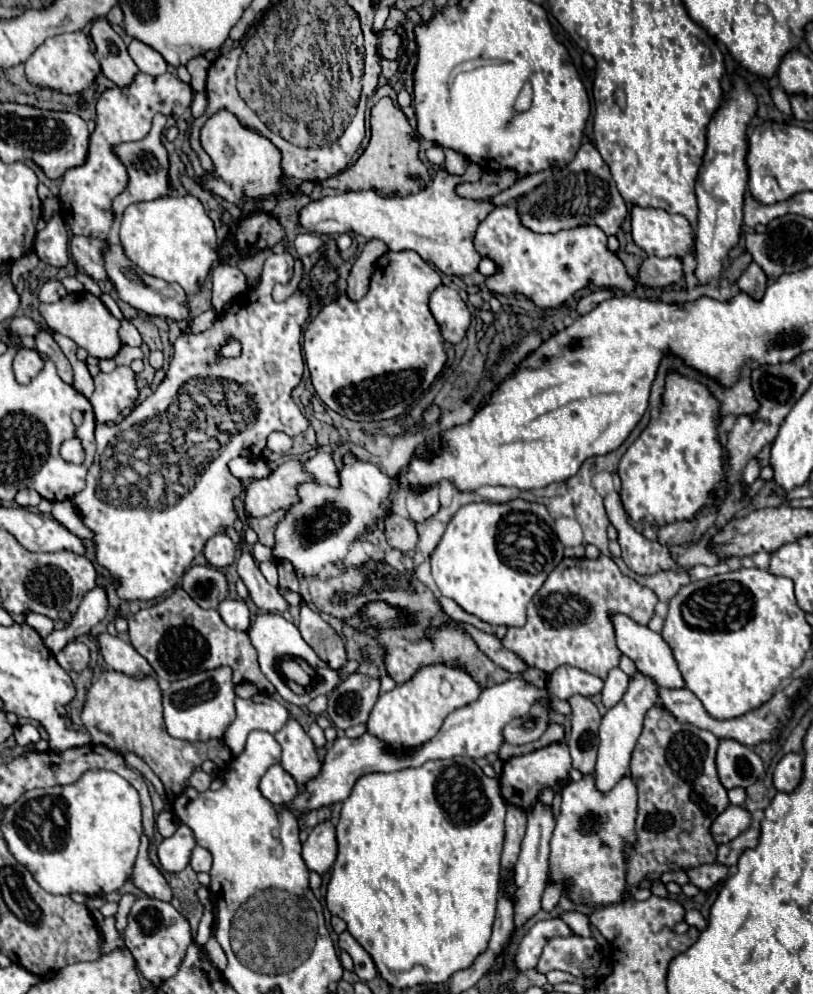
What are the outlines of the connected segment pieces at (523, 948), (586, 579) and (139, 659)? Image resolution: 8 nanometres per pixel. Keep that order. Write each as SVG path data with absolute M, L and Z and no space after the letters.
M551 918L551 920L541 920L531 926L531 930L523 936L523 940L517 946L517 952L513 956L513 968L517 972L525 972L537 966L541 948L547 944L547 940L555 936L571 936L573 932L561 918Z
M599 556L597 560L563 558L531 598L525 626L507 628L501 642L529 668L551 674L561 664L571 664L605 680L609 670L615 668L621 658L615 644L615 630L607 616L621 612L635 622L649 622L655 604L657 596L649 588L625 576L609 556Z
M97 634L97 636L89 636L89 638L99 644L101 656L109 668L113 668L117 672L125 672L135 678L153 674L153 668L149 666L149 662L131 644L119 640L117 636Z

